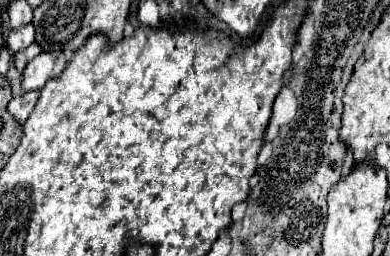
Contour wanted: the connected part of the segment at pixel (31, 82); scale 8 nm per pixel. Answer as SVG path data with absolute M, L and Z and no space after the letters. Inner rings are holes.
M40 53L34 57L22 79L22 91L40 91L50 79L56 79L66 67L66 57L62 53Z

